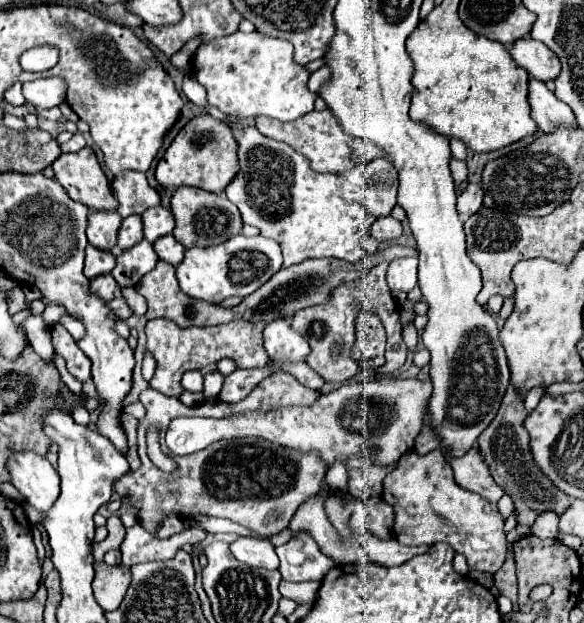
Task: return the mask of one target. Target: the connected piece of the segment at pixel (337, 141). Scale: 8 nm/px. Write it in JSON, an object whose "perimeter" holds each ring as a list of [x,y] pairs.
{"perimeter":[[[330,109],[322,111],[312,111],[306,117],[300,117],[298,121],[282,123],[272,117],[256,117],[256,129],[262,131],[266,137],[272,137],[276,141],[284,141],[292,145],[298,153],[310,159],[310,165],[318,173],[342,173],[348,171],[360,163],[374,161],[378,157],[386,157],[386,153],[374,145],[366,145],[362,139],[354,139],[346,135],[338,123],[338,119],[330,113]]]}

